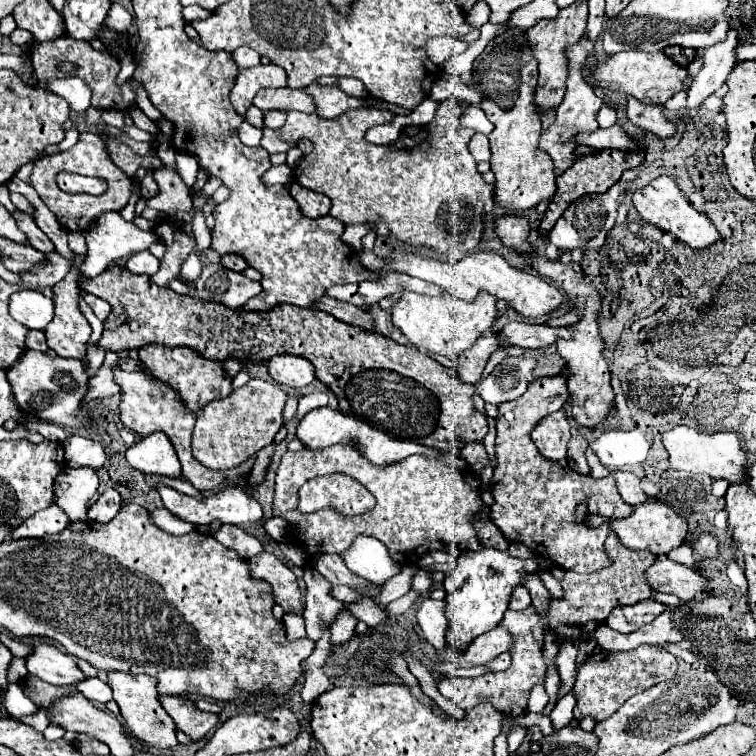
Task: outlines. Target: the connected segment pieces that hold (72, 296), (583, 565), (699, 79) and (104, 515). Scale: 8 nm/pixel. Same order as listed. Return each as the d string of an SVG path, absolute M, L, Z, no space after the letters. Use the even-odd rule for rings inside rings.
M77 265L53 287L55 317L45 327L47 345L61 357L85 361L87 341L91 337L91 327L79 311L77 293L79 293L79 269Z
M567 373L553 377L539 377L529 383L525 395L517 401L501 403L497 417L497 445L495 455L499 467L491 479L491 493L495 503L491 507L491 521L499 531L515 543L527 545L537 557L553 561L553 565L577 571L577 573L595 573L609 567L609 557L605 553L605 539L609 535L609 525L599 529L587 527L583 521L577 521L575 509L581 501L587 501L585 515L601 515L611 519L623 519L633 513L633 507L627 505L617 493L615 479L603 477L593 479L591 475L581 475L561 461L543 457L535 443L531 441L531 429L549 413L559 411L569 399Z
M731 29L723 43L717 43L703 53L705 65L695 77L691 77L687 89L687 103L693 103L693 109L697 109L705 97L715 93L727 81L727 75L739 63L737 59L739 41L741 41L739 33Z
M107 489L89 509L87 519L89 521L97 521L97 523L109 523L117 511L121 509L121 497L115 489Z

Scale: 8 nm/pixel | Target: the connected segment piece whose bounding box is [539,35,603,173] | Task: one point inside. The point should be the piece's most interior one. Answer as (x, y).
(577, 113)

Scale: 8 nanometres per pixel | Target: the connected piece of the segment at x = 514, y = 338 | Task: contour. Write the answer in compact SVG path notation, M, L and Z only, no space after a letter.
M509 323L503 329L503 339L515 347L547 347L559 339L571 339L571 331L567 327Z

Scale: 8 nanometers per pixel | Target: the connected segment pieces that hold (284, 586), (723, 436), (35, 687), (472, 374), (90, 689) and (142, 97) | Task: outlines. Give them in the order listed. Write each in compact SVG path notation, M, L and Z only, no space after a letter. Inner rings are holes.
M261 551L259 555L247 559L249 573L253 579L263 579L273 587L273 601L279 603L285 611L301 613L301 591L293 571L281 563L273 553Z
M675 427L663 433L665 449L669 451L669 461L673 469L683 469L687 473L707 473L713 479L727 479L731 483L747 481L747 455L741 447L737 433L699 433L691 427Z
M27 675L25 679L21 679L21 687L23 687L23 693L37 705L49 705L51 701L57 701L61 695L65 695L67 691L71 691L69 687L55 687L55 685L49 685L45 681L41 681L39 677L35 675Z
M485 333L485 337L481 337L481 341L477 341L477 345L473 345L473 349L467 349L465 353L461 353L459 357L459 379L465 383L479 383L481 381L481 373L489 361L489 357L499 351L503 345L499 343L499 337L493 333Z
M89 677L85 681L81 681L81 685L75 687L79 695L83 695L85 699L89 699L91 703L109 703L113 699L113 693L111 693L111 687L99 679L99 677Z
M133 81L133 87L137 89L137 107L157 125L161 119L165 119L155 107L153 107L153 103L149 101L149 97L147 97L147 93L145 93L145 89L141 89L141 85L139 85L139 81Z

